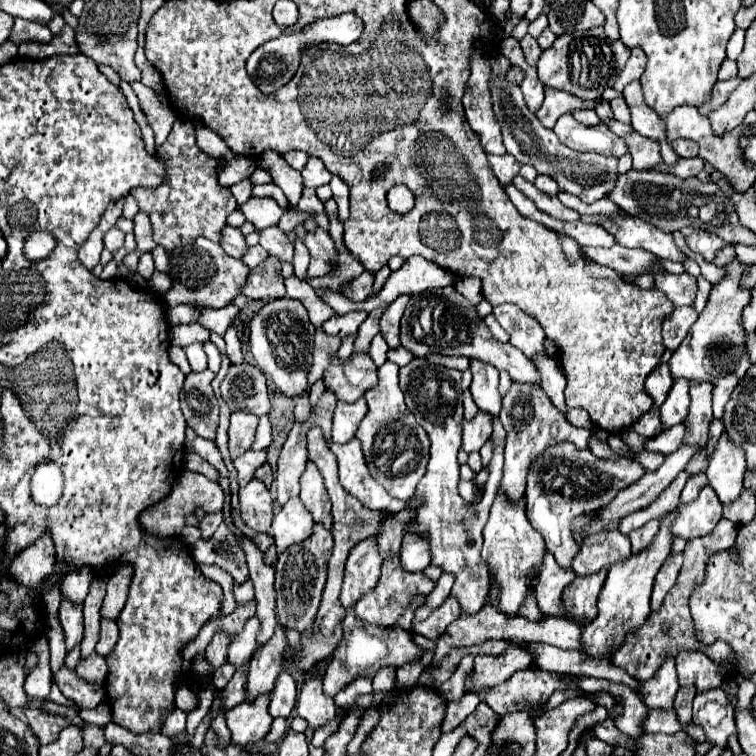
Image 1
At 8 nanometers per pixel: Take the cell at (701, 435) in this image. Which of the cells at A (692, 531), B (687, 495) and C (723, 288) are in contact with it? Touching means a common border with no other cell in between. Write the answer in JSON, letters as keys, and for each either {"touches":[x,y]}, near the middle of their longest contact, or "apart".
{"A":"apart","B":"apart","C":{"touches":[701,382]}}

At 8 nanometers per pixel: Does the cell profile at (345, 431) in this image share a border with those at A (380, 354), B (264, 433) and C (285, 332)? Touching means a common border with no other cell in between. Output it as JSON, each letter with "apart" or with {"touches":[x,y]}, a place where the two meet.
{"A":"apart","B":"apart","C":"apart"}

